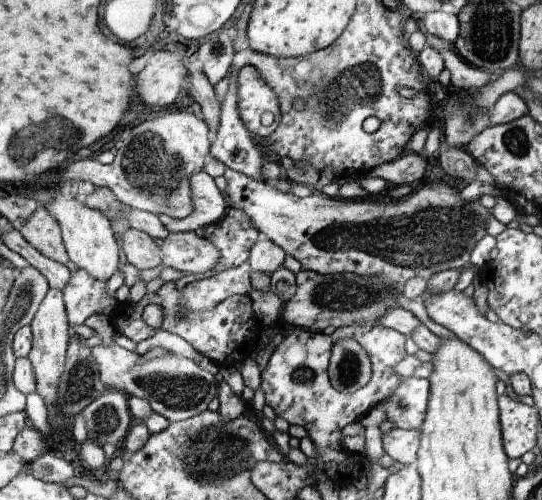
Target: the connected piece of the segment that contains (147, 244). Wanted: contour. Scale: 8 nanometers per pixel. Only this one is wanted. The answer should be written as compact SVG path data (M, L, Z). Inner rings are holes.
M130 228L123 233L122 242L125 258L134 267L155 268L162 264L164 258L162 248L159 248L145 231L139 232Z

